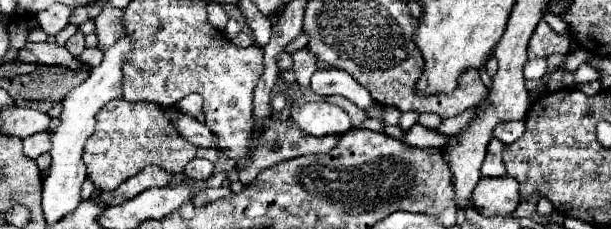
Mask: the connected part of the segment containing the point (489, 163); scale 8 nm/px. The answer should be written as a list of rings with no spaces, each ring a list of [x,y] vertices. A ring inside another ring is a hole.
[[[492,138],[486,150],[486,158],[482,162],[482,176],[506,176],[506,168],[504,168],[504,144],[498,138]]]

